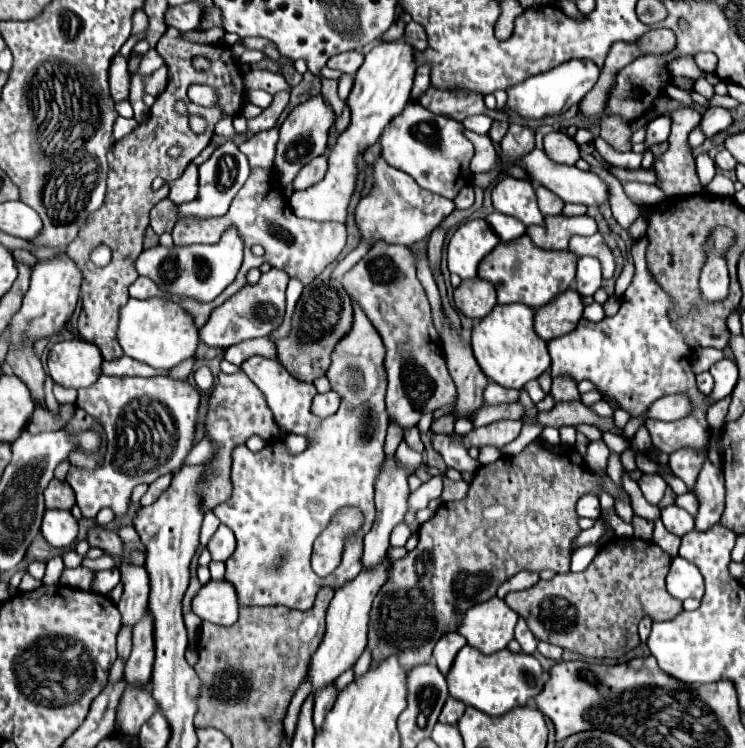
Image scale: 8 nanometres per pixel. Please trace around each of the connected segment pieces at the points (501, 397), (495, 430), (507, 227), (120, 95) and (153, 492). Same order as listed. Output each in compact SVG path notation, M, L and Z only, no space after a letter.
M491 382L485 388L485 404L503 404L503 402L515 402L519 398L517 390L507 390L495 382Z
M499 420L481 428L473 428L469 434L463 436L463 442L477 448L481 446L501 448L519 436L521 426L523 426L521 420Z
M493 212L493 214L489 214L485 220L491 224L491 228L495 230L495 234L497 234L503 242L515 240L515 238L519 238L519 236L525 234L525 226L523 226L519 220L507 216L507 214Z
M115 56L111 62L111 72L109 72L109 84L111 84L111 98L115 102L123 102L129 98L129 86L131 86L131 74L127 60L123 56Z
M171 474L161 476L159 480L155 480L155 482L149 486L147 494L141 498L141 506L149 506L149 504L153 504L153 502L165 492L165 488L167 488L169 484L171 484Z

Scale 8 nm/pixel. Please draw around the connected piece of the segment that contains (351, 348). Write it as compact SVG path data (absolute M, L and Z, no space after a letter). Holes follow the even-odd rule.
M355 304L355 324L351 332L335 346L331 354L331 368L327 370L327 378L331 388L341 394L341 408L335 416L327 420L317 420L317 432L311 432L311 442L305 452L295 458L289 458L285 444L279 440L271 440L265 444L261 452L251 452L247 446L237 446L231 454L231 498L213 508L213 514L233 530L237 538L237 548L231 558L225 562L227 572L225 580L231 582L237 590L239 602L243 606L287 606L297 610L309 610L315 602L317 592L323 586L331 586L333 590L345 586L361 572L361 554L363 554L363 536L371 530L377 508L375 508L375 480L383 468L383 444L387 436L387 410L385 410L385 390L387 390L387 372L383 366L385 346L379 332L373 328L365 312ZM347 506L355 506L363 512L363 526L347 536L343 558L339 568L327 576L319 578L309 564L311 548L315 538L331 524L333 516Z

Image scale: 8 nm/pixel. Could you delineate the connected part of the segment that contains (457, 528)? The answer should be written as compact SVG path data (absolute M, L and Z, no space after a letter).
M533 440L521 454L507 456L507 470L505 458L495 464L481 466L475 474L475 482L471 482L467 498L461 502L441 504L435 516L421 524L417 548L391 564L387 582L381 586L371 608L367 644L373 656L371 664L381 662L387 656L397 656L403 670L429 664L437 640L457 628L467 608L493 598L499 584L513 574L521 570L553 570L557 574L567 574L571 568L575 538L581 534L575 504L579 496L587 492L597 494L597 490L597 478L573 446L551 446L543 440Z

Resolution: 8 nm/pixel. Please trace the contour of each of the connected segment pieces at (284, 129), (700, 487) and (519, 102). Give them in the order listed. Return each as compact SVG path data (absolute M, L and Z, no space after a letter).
M315 96L291 110L287 120L279 128L279 142L277 142L277 156L275 156L275 172L283 188L295 180L295 176L307 162L325 154L329 128L333 122L335 122L333 110L323 102L321 96Z
M705 458L703 468L695 484L695 494L699 496L699 512L695 516L695 530L707 530L719 522L725 508L725 486L721 472Z
M577 60L577 62L565 62L565 64L561 64L549 72L543 72L543 74L535 74L531 78L527 78L525 82L507 88L509 100L507 100L505 110L515 112L517 116L527 118L527 120L541 120L547 116L563 114L573 104L579 104L585 98L585 94L595 86L599 72L601 70L597 68L595 62Z

